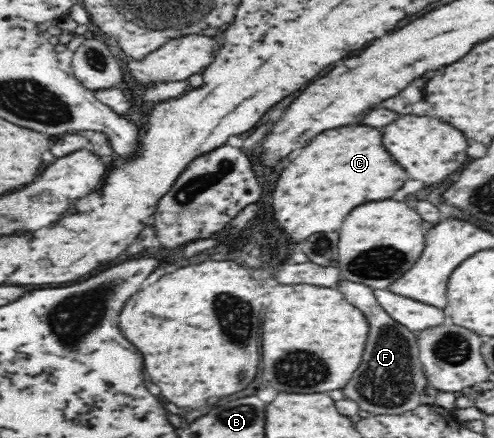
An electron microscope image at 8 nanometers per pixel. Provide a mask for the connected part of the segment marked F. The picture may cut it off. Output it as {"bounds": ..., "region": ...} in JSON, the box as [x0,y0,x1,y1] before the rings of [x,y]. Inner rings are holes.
{"bounds":[340,281,428,415],"region":[[[342,281],[340,291],[346,295],[348,303],[360,308],[368,322],[368,337],[362,353],[358,371],[352,375],[348,385],[342,389],[343,397],[358,403],[359,409],[370,415],[396,415],[422,404],[420,393],[428,383],[419,358],[417,333],[394,321],[378,304],[373,289],[366,285]]]}

